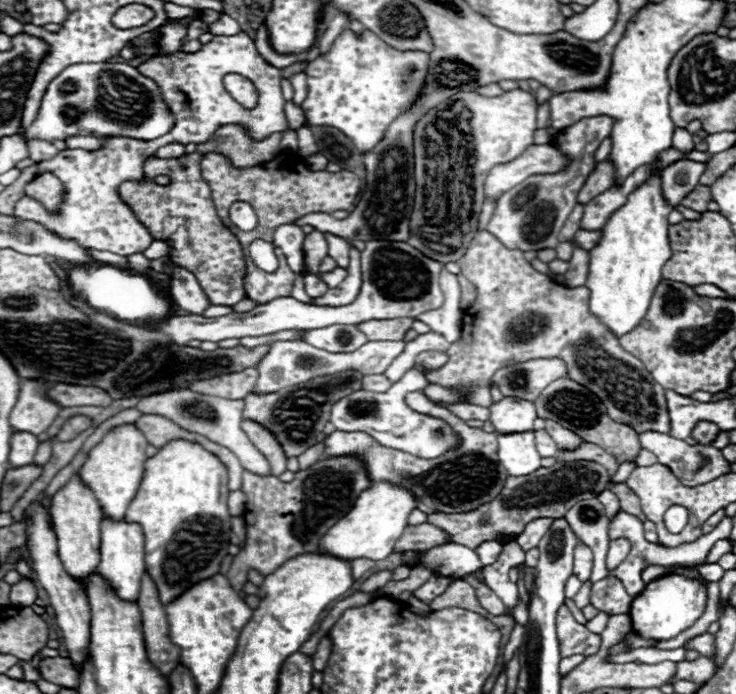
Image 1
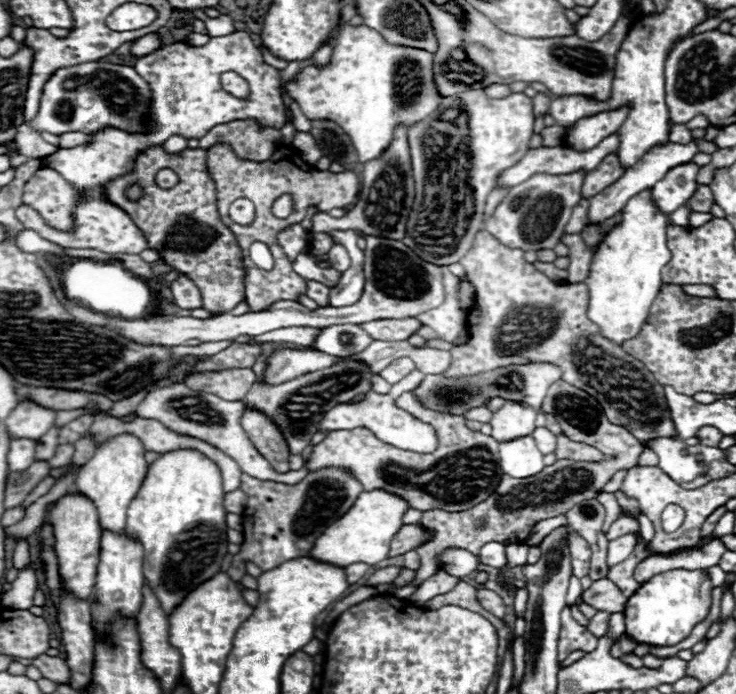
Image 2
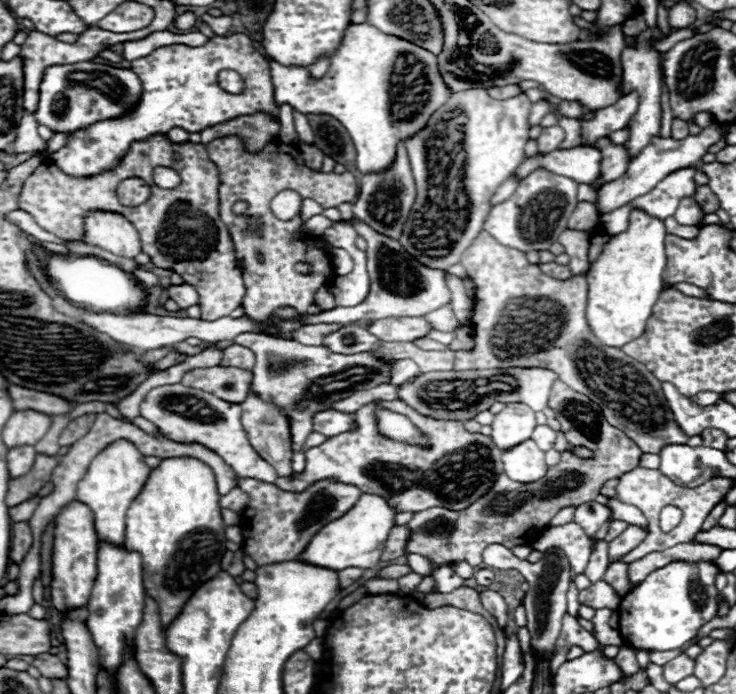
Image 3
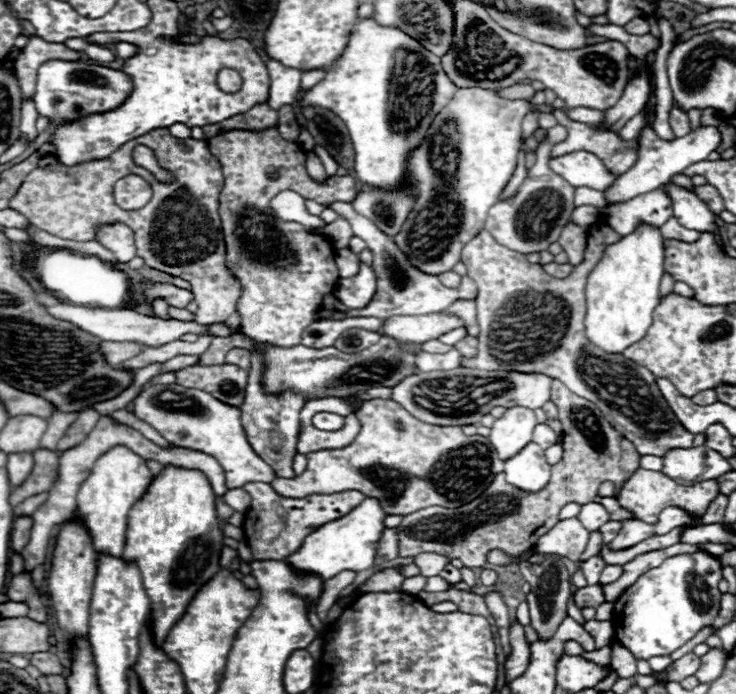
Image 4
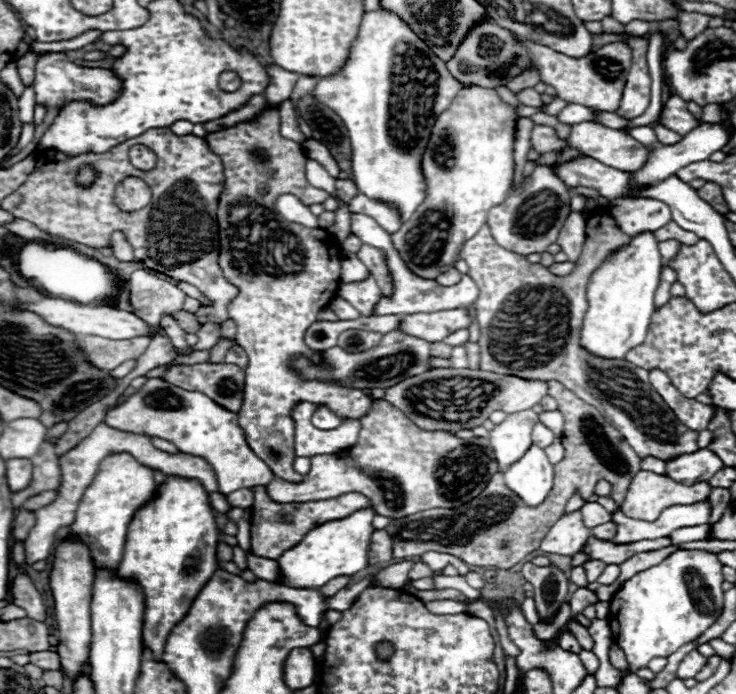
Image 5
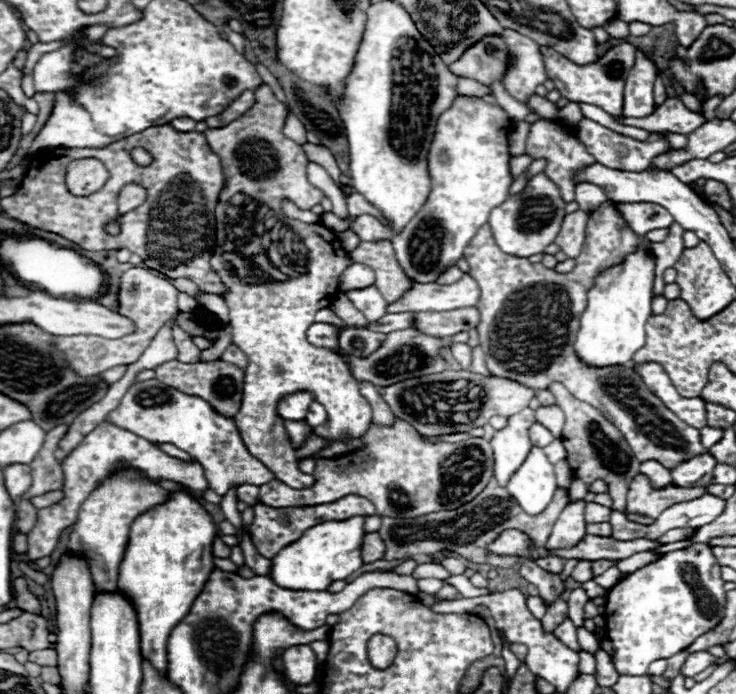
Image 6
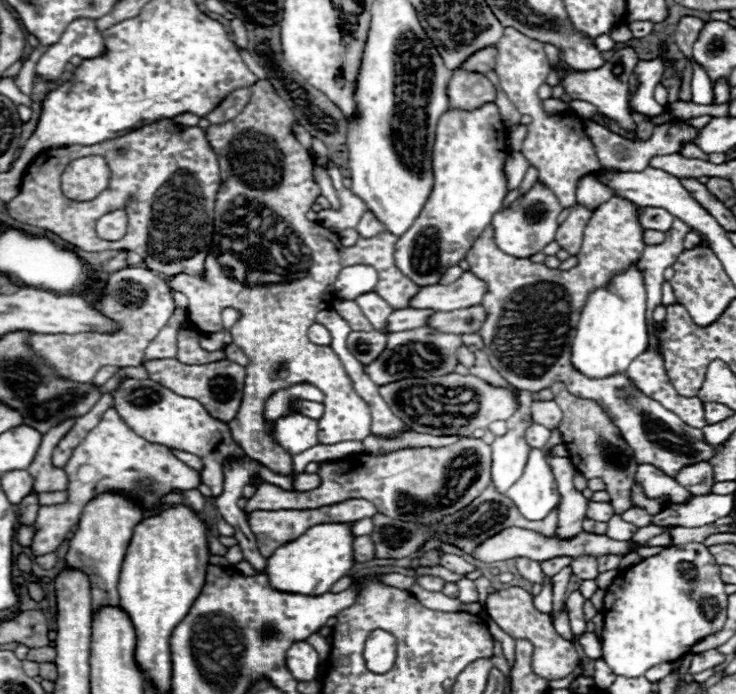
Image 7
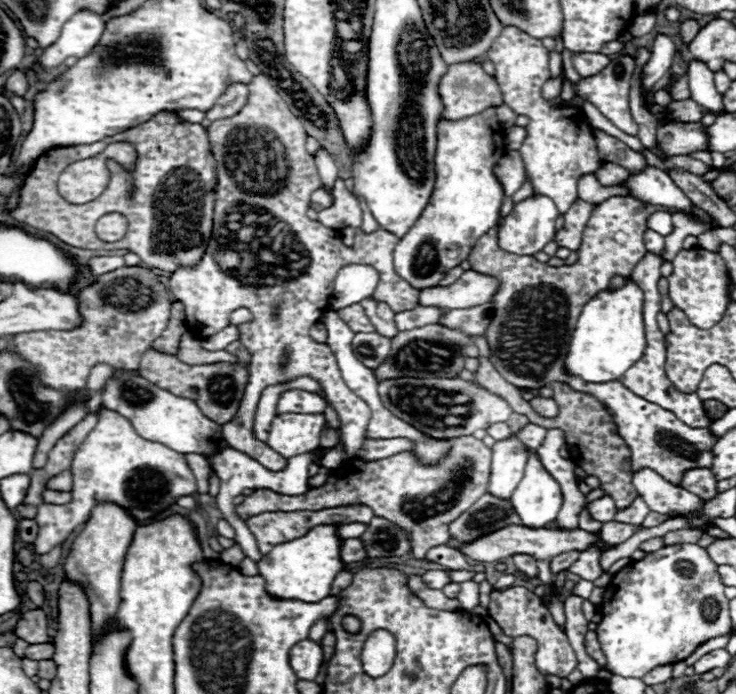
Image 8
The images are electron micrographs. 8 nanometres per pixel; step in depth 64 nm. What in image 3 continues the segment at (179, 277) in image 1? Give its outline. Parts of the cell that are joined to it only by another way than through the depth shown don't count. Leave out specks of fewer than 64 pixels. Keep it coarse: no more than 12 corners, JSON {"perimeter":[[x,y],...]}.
{"perimeter":[[190,284],[170,286],[168,296],[180,306],[198,304],[198,294]]}

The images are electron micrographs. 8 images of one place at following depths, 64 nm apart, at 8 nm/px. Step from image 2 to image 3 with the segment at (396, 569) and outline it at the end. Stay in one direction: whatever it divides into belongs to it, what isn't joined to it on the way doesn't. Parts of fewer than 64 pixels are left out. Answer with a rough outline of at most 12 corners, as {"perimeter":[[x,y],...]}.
{"perimeter":[[392,564],[378,572],[382,578],[400,578],[410,574],[408,564]]}

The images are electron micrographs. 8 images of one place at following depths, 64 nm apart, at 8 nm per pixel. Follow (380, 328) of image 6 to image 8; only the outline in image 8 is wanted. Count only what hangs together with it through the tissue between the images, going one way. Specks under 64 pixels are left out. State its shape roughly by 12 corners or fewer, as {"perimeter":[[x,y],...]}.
{"perimeter":[[416,306],[396,314],[396,328],[436,324],[448,310]]}

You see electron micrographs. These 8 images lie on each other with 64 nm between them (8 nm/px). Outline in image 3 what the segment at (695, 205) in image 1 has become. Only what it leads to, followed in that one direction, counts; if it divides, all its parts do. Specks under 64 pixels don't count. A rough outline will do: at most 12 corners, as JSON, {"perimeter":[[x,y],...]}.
{"perimeter":[[698,186],[696,202],[706,214],[720,208],[710,186]]}

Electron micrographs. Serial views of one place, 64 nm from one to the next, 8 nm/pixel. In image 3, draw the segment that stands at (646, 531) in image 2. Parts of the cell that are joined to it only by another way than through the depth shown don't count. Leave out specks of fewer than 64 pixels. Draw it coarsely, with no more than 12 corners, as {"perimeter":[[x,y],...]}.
{"perimeter":[[610,498],[612,518],[648,528],[644,514],[634,506]]}

